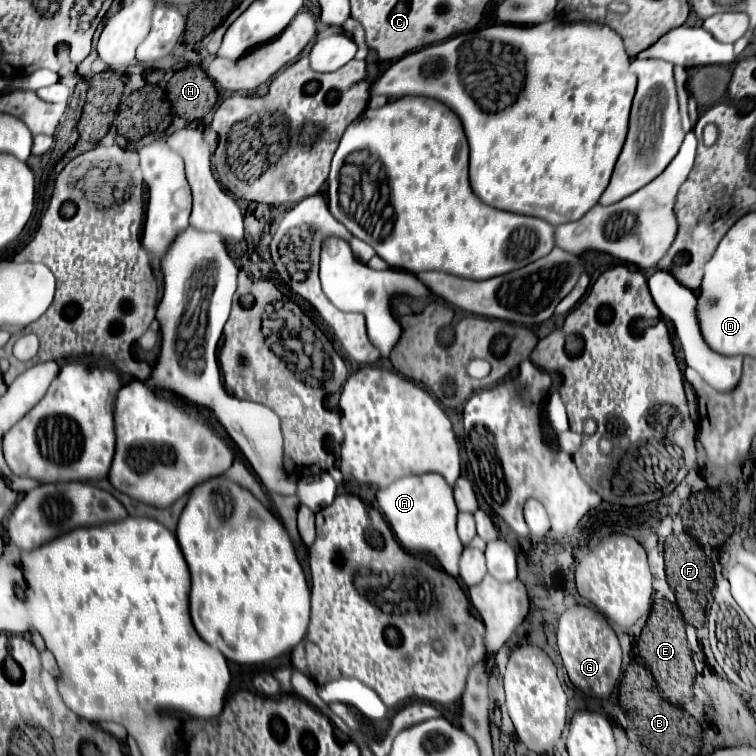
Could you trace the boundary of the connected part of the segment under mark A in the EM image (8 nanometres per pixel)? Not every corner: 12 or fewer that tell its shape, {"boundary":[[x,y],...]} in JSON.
{"boundary":[[440,474],[400,478],[376,504],[404,550],[458,578],[462,542]]}

